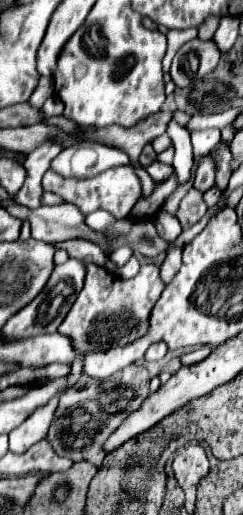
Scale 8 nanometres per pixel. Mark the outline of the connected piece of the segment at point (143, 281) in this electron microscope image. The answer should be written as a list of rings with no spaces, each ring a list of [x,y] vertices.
[[[94,263],[88,265],[84,287],[68,311],[66,319],[58,327],[60,335],[66,335],[74,343],[76,355],[88,355],[92,351],[102,351],[106,347],[98,345],[114,345],[114,343],[132,343],[146,335],[150,311],[156,299],[164,291],[164,281],[160,279],[160,269],[154,263],[142,265],[140,273],[134,279],[118,279],[108,273],[104,267]]]

